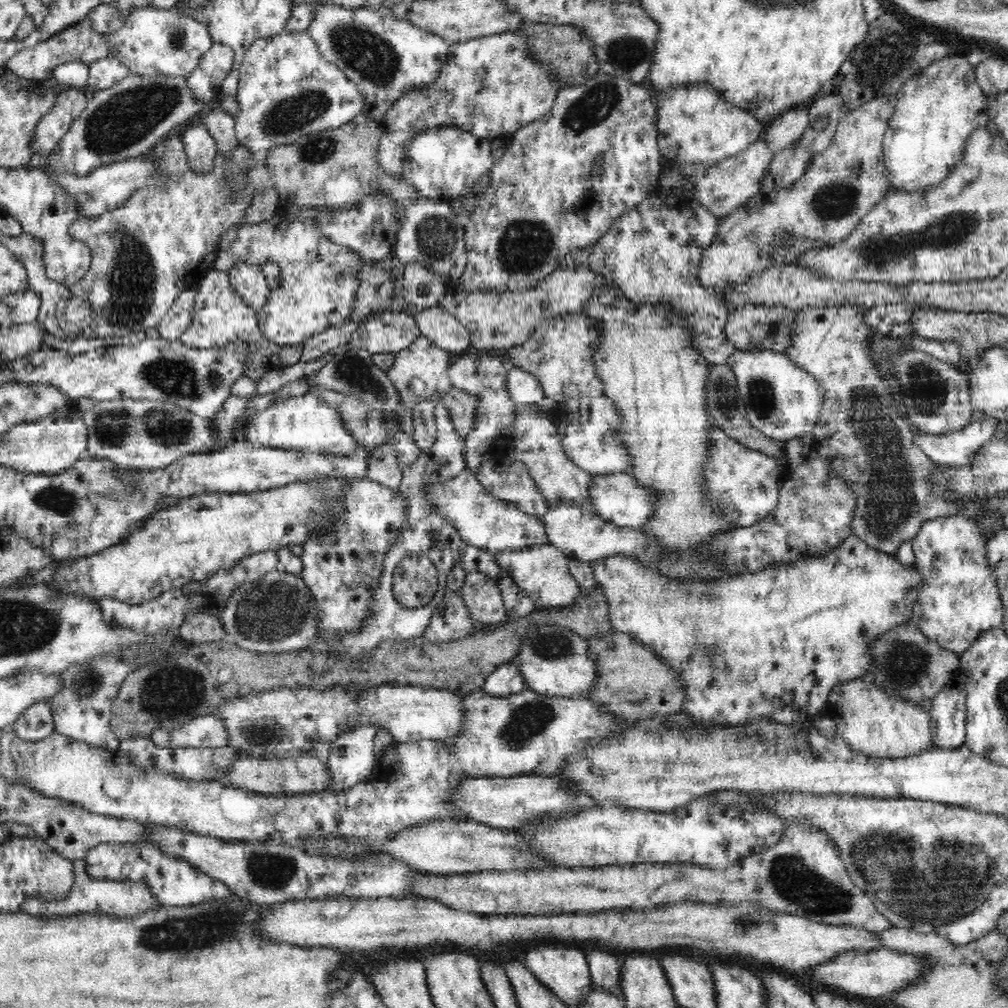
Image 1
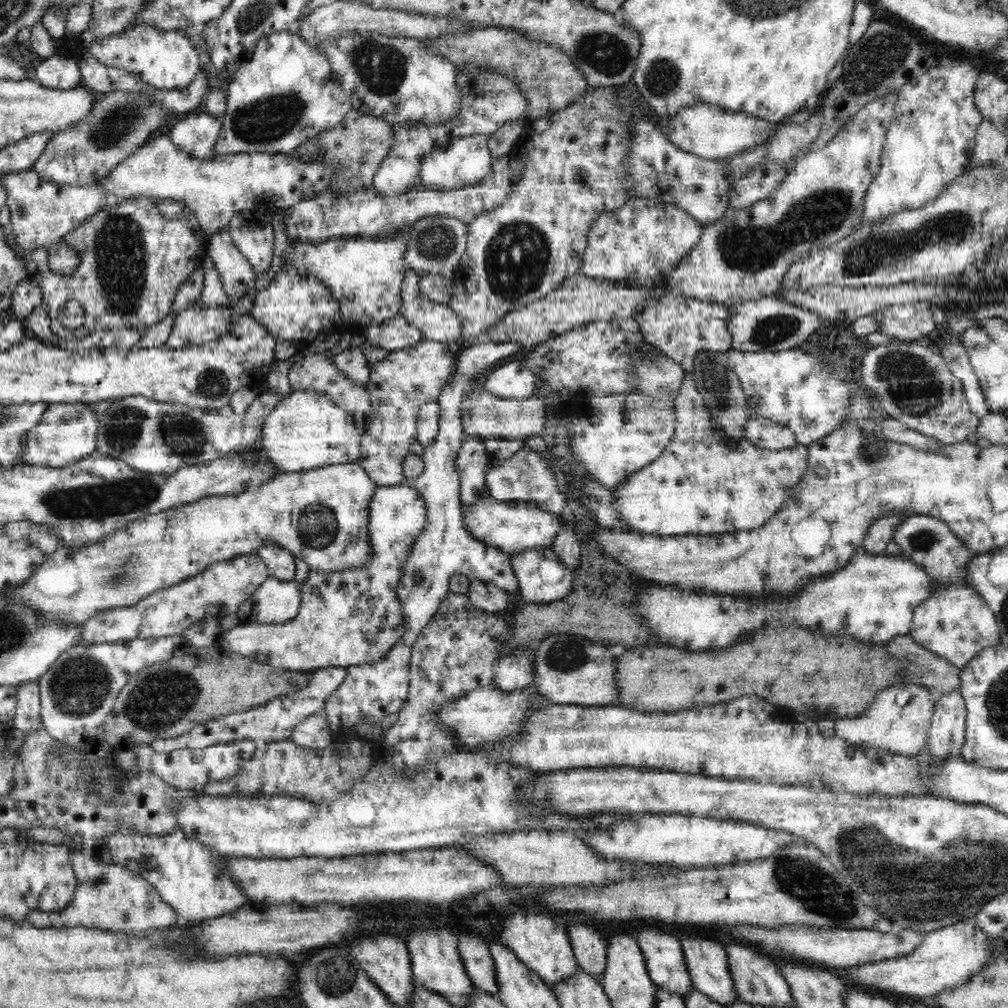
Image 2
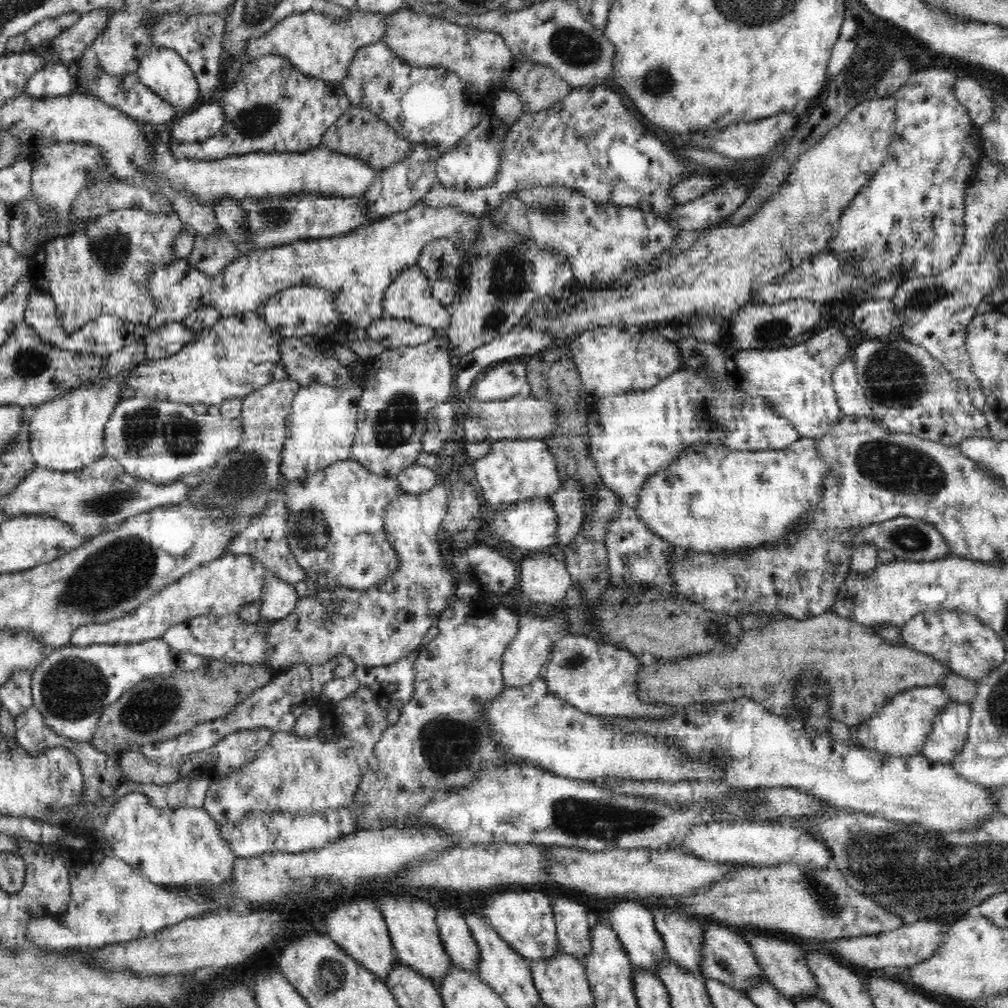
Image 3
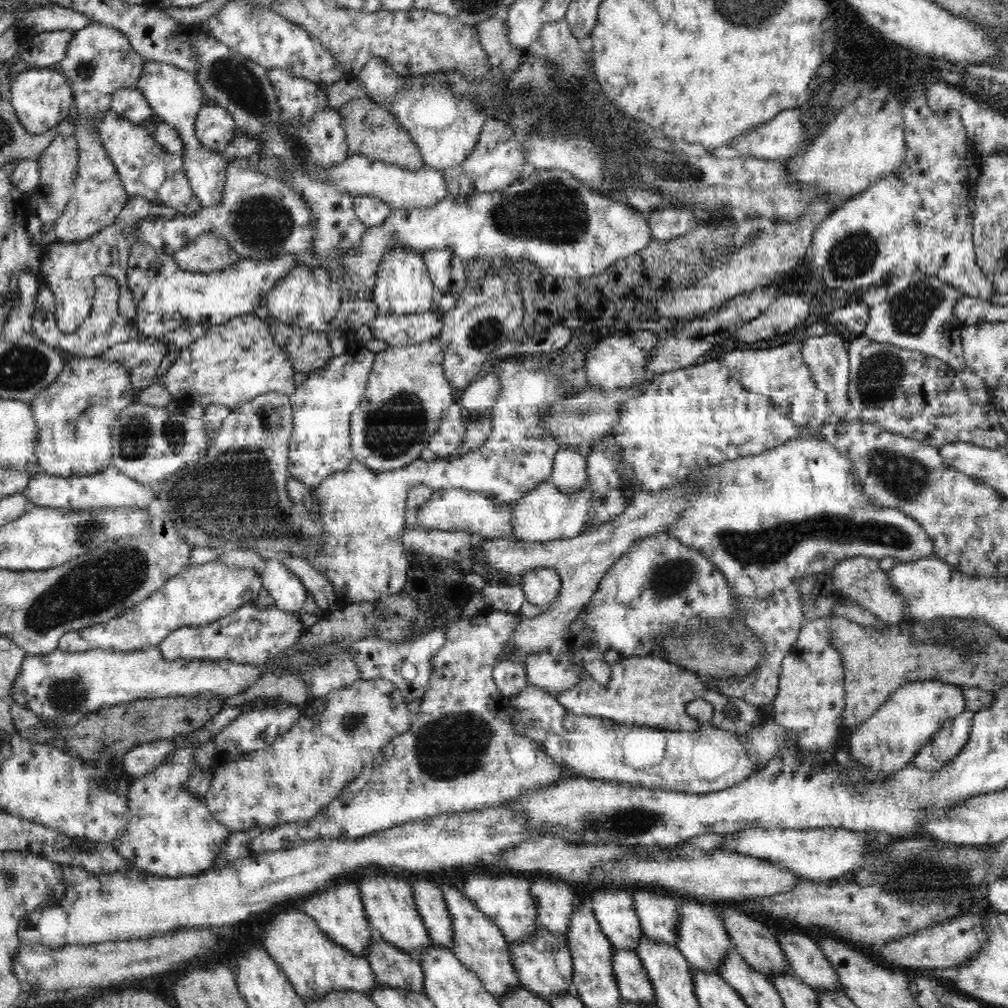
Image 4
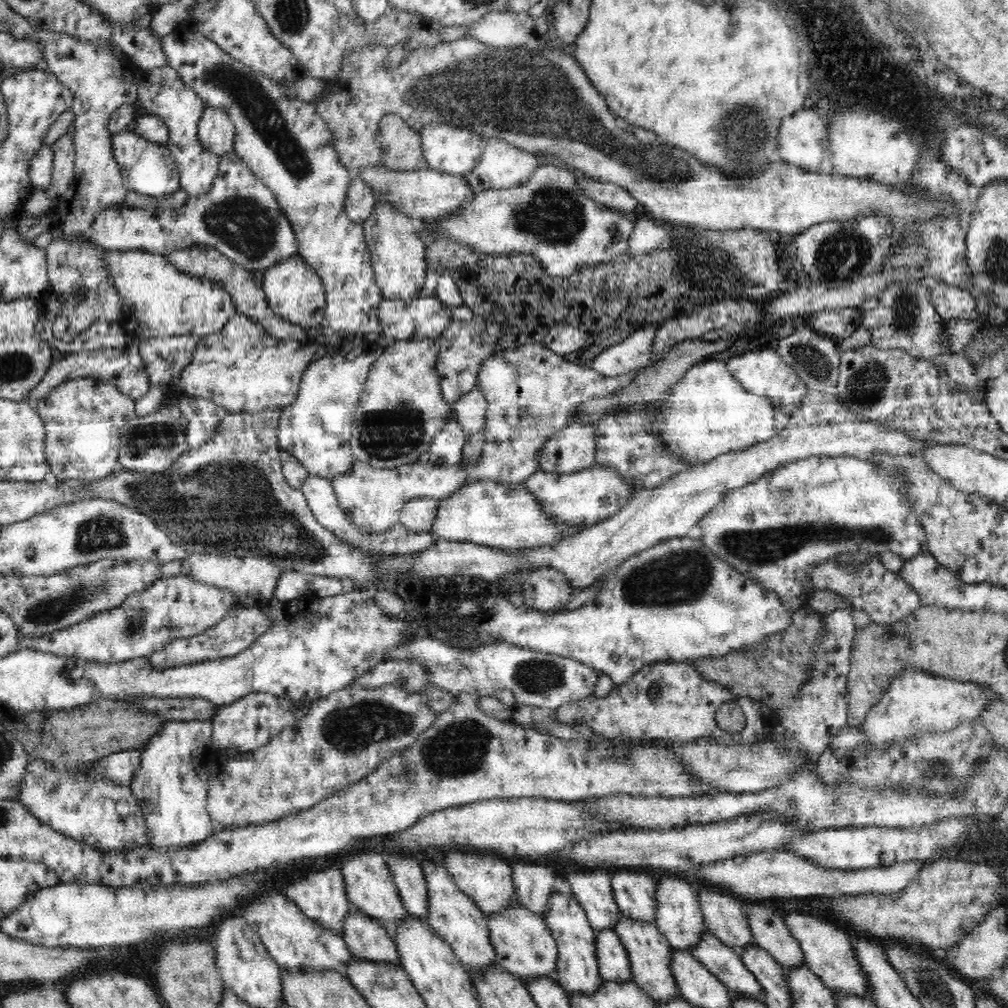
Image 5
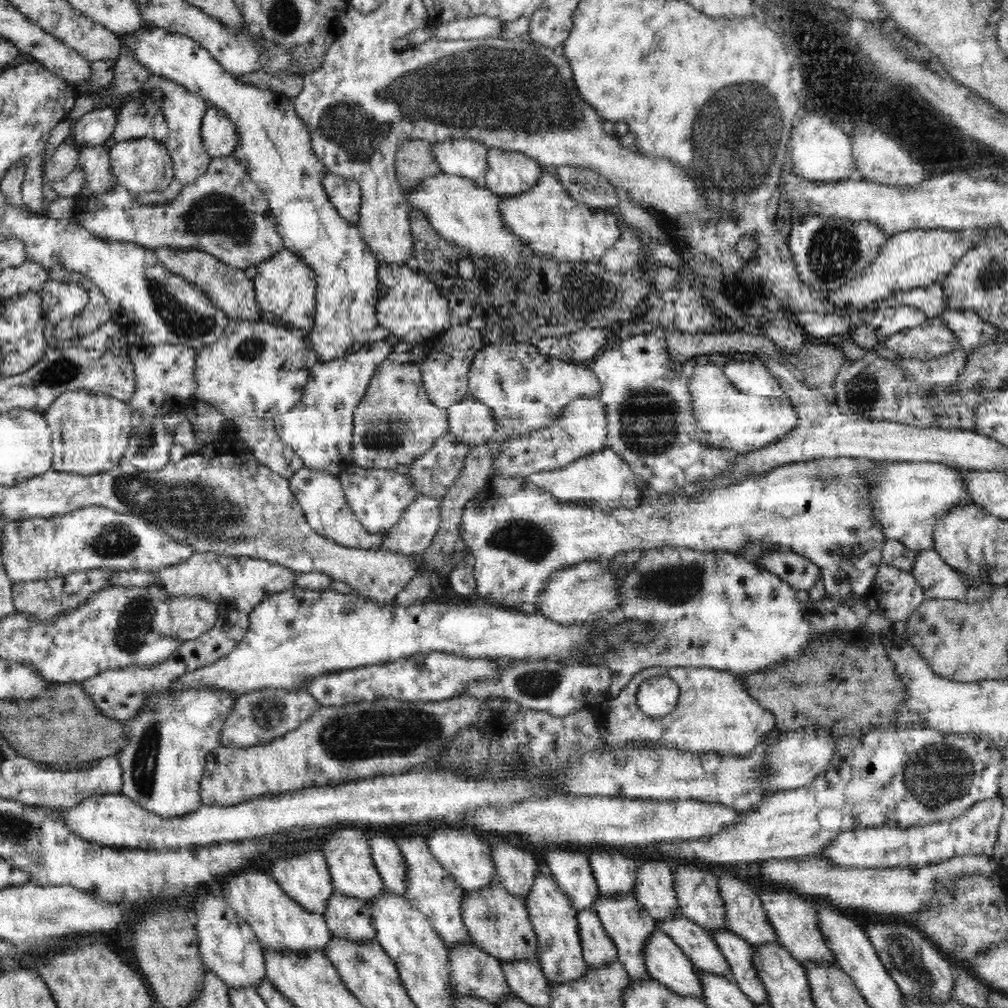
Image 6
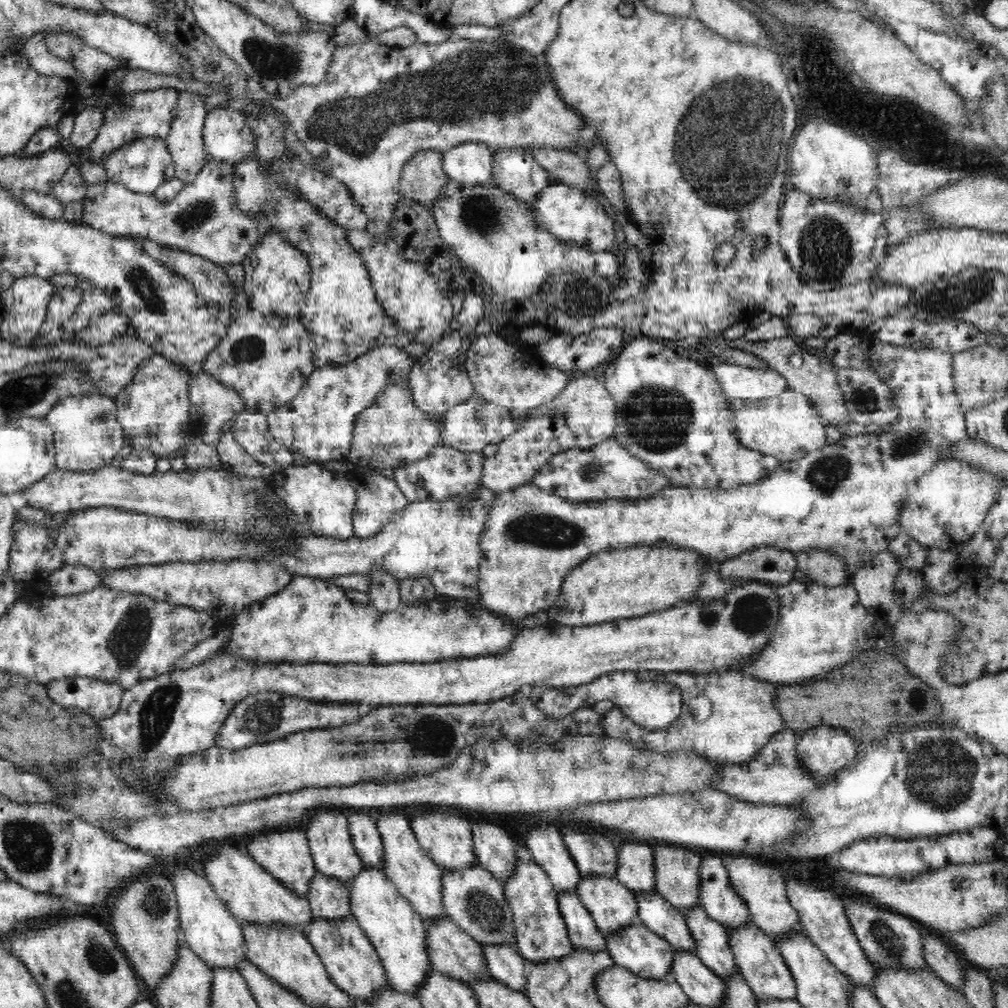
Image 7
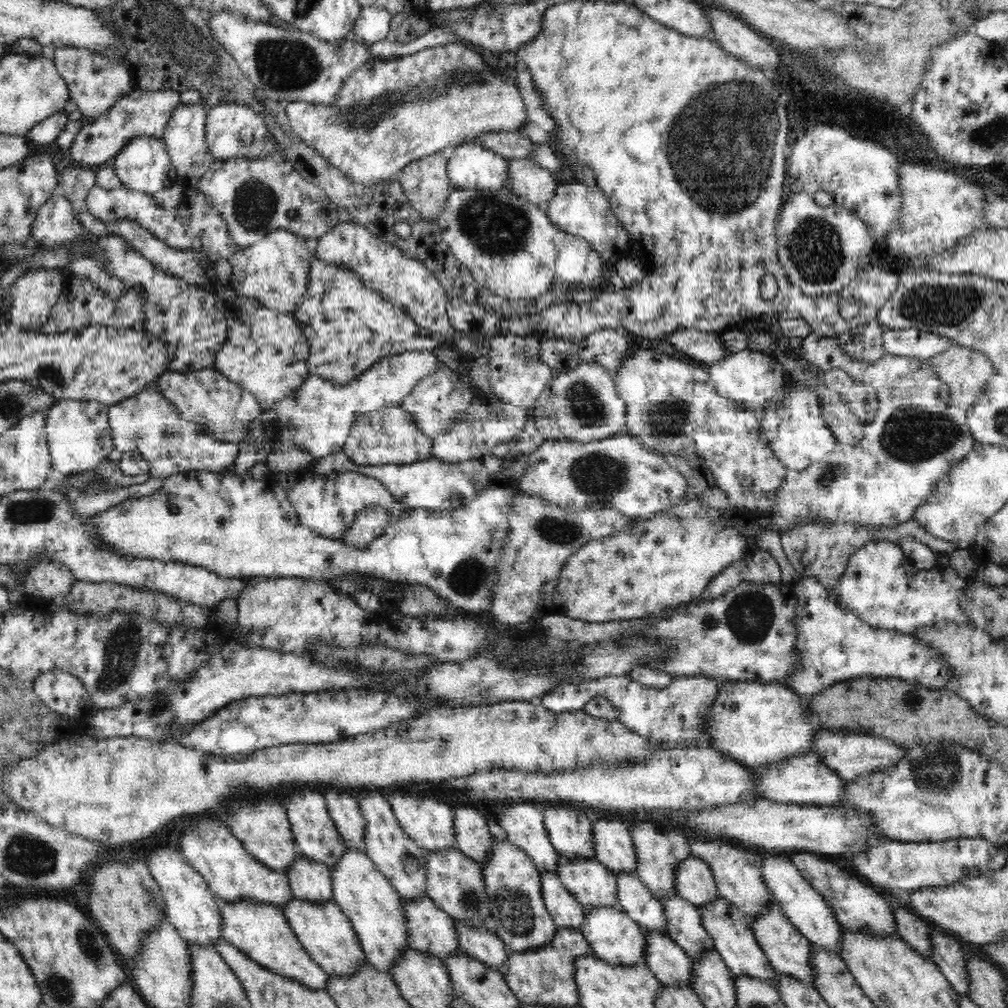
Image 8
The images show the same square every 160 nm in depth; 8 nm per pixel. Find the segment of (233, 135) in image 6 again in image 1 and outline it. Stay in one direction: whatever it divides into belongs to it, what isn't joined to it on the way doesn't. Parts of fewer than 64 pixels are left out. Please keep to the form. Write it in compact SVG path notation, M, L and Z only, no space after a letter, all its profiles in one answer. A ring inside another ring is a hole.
M192 122L182 130L181 134L190 169L196 172L210 170L212 163L218 157L218 145L210 135L206 123Z

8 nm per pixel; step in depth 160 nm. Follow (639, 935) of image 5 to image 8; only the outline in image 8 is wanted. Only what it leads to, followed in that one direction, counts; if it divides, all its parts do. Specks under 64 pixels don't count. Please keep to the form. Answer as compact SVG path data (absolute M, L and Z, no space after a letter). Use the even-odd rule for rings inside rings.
M560 855L556 874L584 910L602 906L620 908L617 876L595 858L569 860Z

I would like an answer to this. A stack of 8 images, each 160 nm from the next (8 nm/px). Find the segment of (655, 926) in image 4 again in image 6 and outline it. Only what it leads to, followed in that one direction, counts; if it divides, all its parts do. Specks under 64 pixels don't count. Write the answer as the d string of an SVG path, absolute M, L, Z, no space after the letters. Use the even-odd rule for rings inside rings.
M604 849L588 852L587 858L595 880L598 880L600 896L634 896L635 876L638 872L636 859L630 860L622 852L608 852Z

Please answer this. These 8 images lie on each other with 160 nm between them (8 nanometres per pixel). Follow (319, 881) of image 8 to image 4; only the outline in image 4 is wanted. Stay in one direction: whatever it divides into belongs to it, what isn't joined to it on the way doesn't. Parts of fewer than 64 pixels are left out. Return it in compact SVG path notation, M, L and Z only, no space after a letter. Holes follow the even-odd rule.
M378 935L372 938L367 951L366 959L380 985L424 993L424 973L418 958L398 950Z

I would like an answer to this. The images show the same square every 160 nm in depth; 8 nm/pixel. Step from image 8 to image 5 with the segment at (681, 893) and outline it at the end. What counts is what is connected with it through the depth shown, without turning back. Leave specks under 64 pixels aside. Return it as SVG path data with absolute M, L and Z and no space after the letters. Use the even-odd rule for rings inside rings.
M750 902L746 913L753 941L767 950L784 970L806 966L806 957L799 942L791 935L784 919L774 912L771 907L762 906L762 902Z

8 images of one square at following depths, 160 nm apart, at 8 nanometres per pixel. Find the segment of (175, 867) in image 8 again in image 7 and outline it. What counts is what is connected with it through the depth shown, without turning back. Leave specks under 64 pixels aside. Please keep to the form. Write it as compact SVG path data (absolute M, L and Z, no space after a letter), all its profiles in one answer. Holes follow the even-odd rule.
M176 866L168 873L178 900L179 923L183 938L193 952L210 968L234 968L246 958L244 935L241 923L230 909L222 903L206 877L200 876L190 866Z

